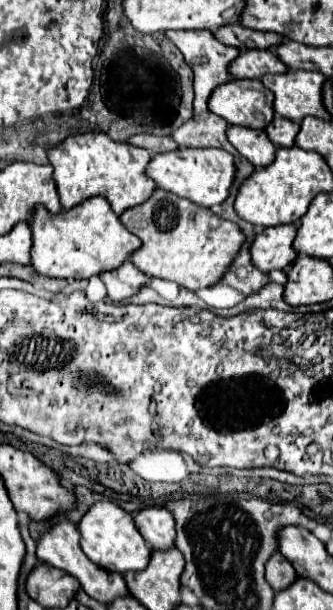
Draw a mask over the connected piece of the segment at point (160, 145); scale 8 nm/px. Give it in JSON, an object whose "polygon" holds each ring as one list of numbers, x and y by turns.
{"polygon":[[148,133,130,137,130,143,148,149,152,155,164,153,164,151,176,151,178,149,178,143,174,139,170,139,170,137,158,137,158,135,148,135]]}

